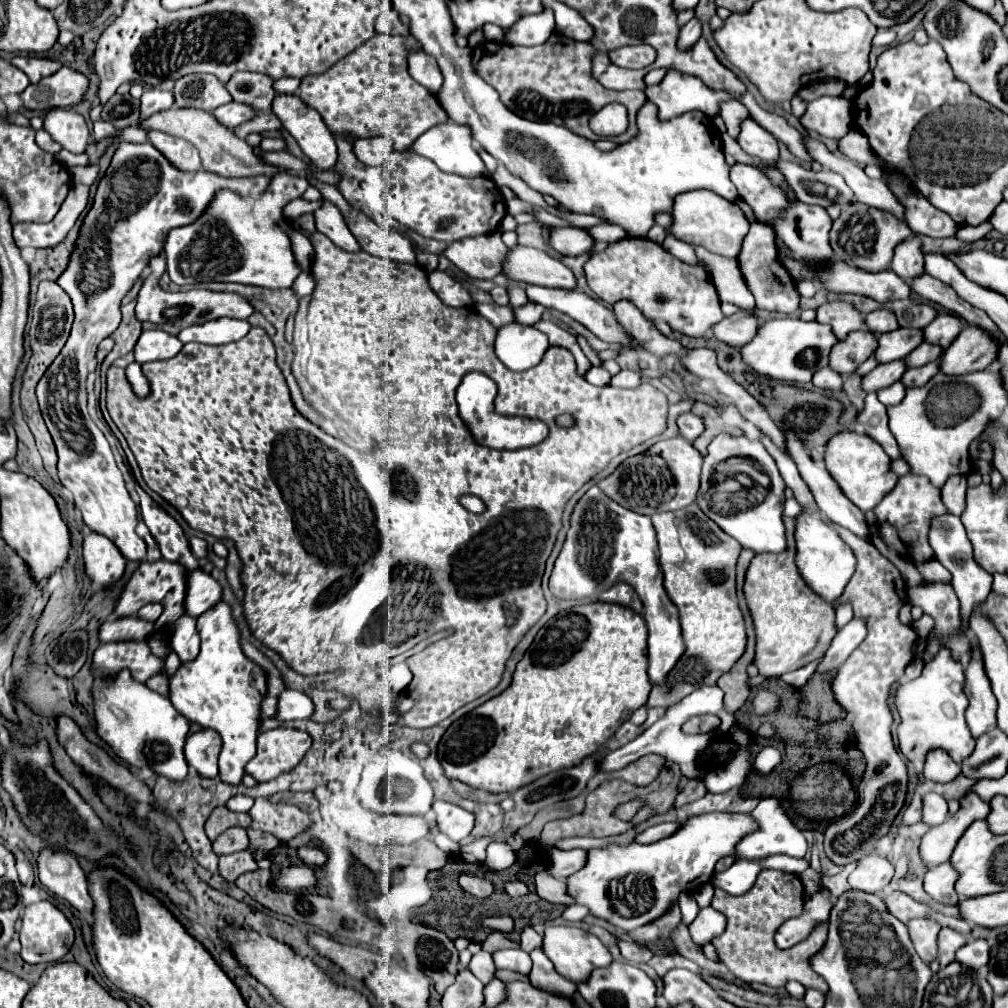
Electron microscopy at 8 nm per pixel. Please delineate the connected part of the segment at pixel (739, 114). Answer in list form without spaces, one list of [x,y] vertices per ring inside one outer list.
[[[728,102],[728,104],[722,104],[720,116],[722,116],[724,124],[726,124],[728,134],[732,138],[736,138],[738,132],[740,132],[740,120],[748,118],[748,110],[740,102]]]

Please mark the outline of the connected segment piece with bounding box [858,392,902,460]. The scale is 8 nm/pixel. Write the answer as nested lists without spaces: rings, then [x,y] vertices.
[[[870,392],[870,394],[866,396],[866,406],[864,406],[864,410],[858,414],[858,422],[866,424],[866,434],[868,434],[870,438],[874,438],[892,460],[902,458],[902,452],[900,452],[900,448],[898,448],[892,432],[888,430],[886,406],[880,404],[880,400],[876,398],[876,392]]]

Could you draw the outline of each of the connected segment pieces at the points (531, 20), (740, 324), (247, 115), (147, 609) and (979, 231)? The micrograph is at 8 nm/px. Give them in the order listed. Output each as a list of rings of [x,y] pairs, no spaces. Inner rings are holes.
[[[546,8],[540,16],[522,16],[504,32],[504,42],[510,46],[538,46],[548,40],[554,30],[554,16]]]
[[[736,312],[728,318],[724,318],[722,322],[718,322],[712,332],[718,340],[730,344],[730,346],[744,346],[748,344],[756,334],[758,334],[758,328],[762,326],[762,320],[756,318],[752,312]]]
[[[228,102],[214,110],[214,116],[228,128],[236,128],[236,126],[252,120],[256,114],[258,114],[258,110],[254,110],[252,106],[242,104],[242,102]]]
[[[150,603],[144,605],[137,613],[137,616],[148,622],[155,622],[163,612],[162,604]]]
[[[984,222],[984,224],[976,226],[976,228],[972,228],[972,226],[962,226],[962,228],[956,232],[956,238],[962,240],[962,242],[976,242],[976,240],[984,238],[990,230],[992,230],[990,222]]]

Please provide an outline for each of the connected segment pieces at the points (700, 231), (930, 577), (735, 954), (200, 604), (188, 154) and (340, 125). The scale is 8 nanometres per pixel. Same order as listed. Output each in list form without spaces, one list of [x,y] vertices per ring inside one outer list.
[[[692,190],[692,192],[678,194],[674,198],[674,206],[672,206],[670,216],[672,216],[672,226],[662,228],[662,226],[654,224],[648,232],[648,240],[662,244],[666,234],[672,234],[674,238],[678,238],[686,244],[704,246],[706,250],[710,250],[714,254],[728,256],[728,258],[736,258],[740,254],[742,240],[750,228],[750,222],[746,220],[744,212],[738,208],[736,202],[730,202],[710,190]]]
[[[934,558],[928,562],[928,566],[918,568],[918,570],[924,576],[924,580],[928,580],[928,582],[950,582],[950,572]]]
[[[762,870],[756,884],[742,896],[730,896],[724,890],[716,888],[712,908],[722,912],[728,920],[726,930],[712,940],[720,960],[736,978],[740,978],[746,984],[766,984],[782,988],[788,980],[798,980],[806,988],[828,992],[824,978],[810,968],[810,956],[814,956],[826,942],[826,936],[822,932],[814,932],[810,938],[788,950],[778,950],[774,944],[774,934],[778,926],[788,918],[800,916],[802,906],[804,886],[800,878],[796,874],[788,874],[782,870]]]
[[[190,570],[188,600],[184,602],[186,614],[198,618],[222,600],[222,586],[202,570]]]
[[[150,130],[148,140],[160,152],[164,152],[164,156],[168,160],[172,160],[172,164],[176,164],[176,168],[184,168],[186,172],[194,172],[194,170],[202,168],[196,148],[192,148],[192,144],[188,144],[186,140],[170,136],[170,134],[160,132],[160,130]]]
[[[376,34],[326,72],[304,76],[298,96],[322,114],[334,134],[354,138],[388,136],[394,140],[394,150],[404,152],[426,130],[448,122],[448,114],[436,96],[408,74],[408,54],[418,48],[420,42],[414,36]]]

